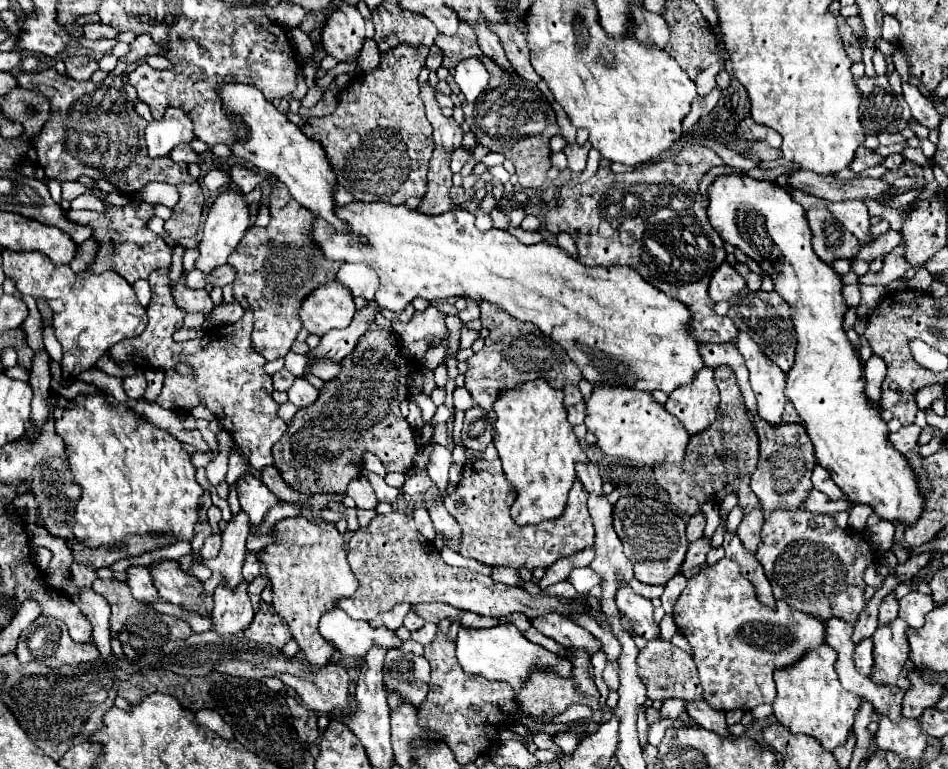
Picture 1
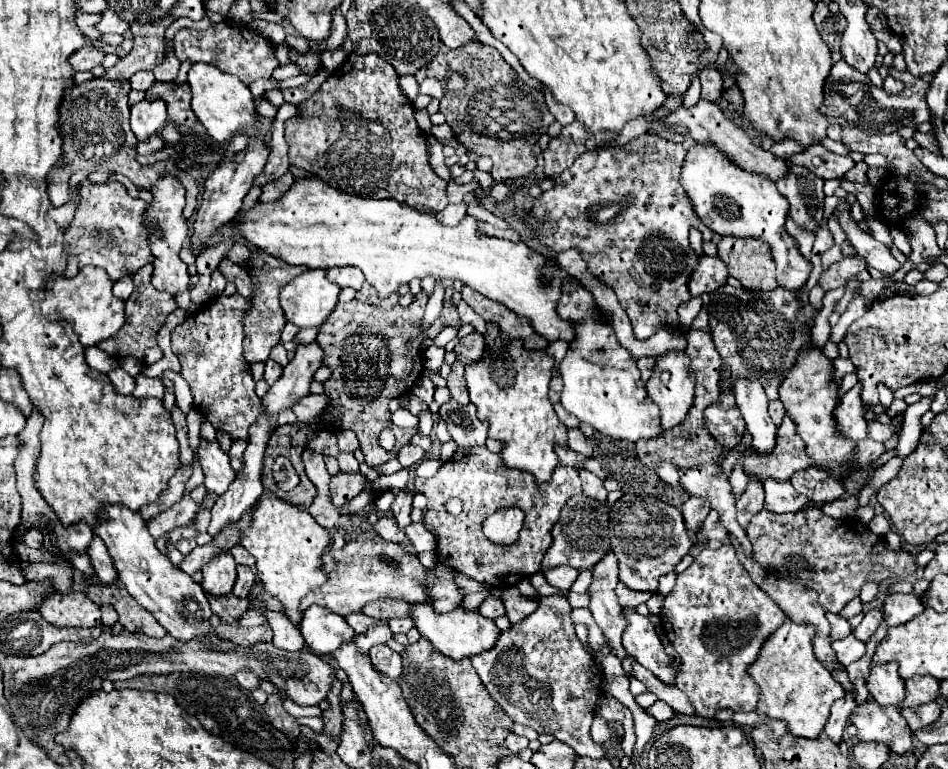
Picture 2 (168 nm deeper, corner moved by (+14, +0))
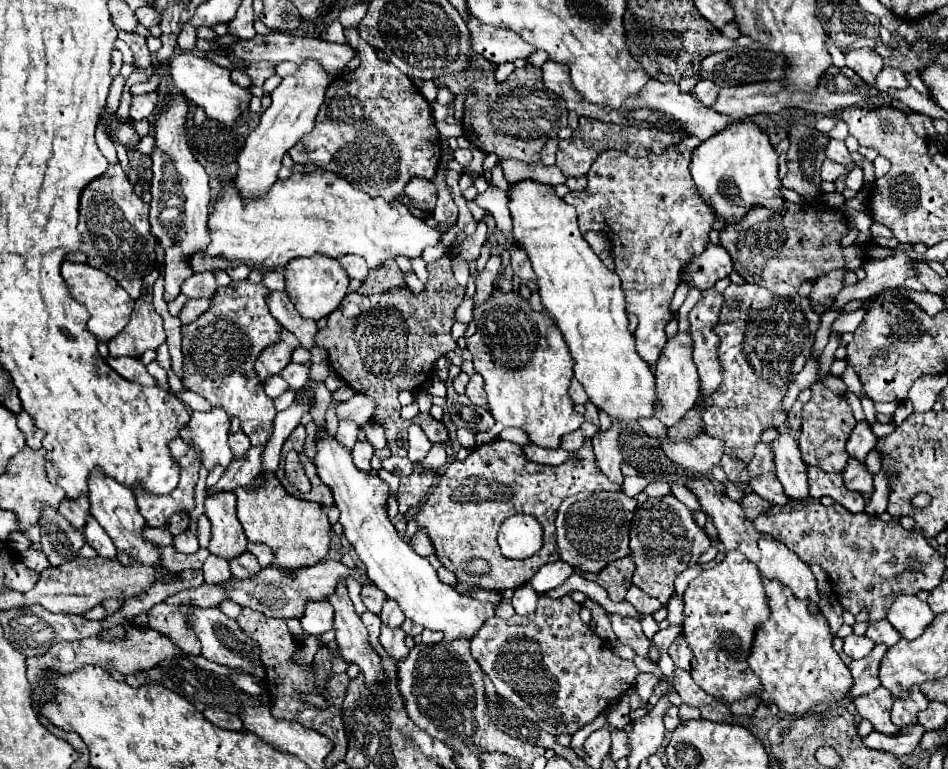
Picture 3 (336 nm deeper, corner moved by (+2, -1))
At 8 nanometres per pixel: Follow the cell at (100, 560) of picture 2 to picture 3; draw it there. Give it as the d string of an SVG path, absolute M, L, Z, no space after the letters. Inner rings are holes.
M94 518L90 522L86 522L84 536L86 536L86 542L98 552L98 556L108 558L108 560L116 560L114 542L110 542L110 536L102 530L102 526L98 526L98 522Z

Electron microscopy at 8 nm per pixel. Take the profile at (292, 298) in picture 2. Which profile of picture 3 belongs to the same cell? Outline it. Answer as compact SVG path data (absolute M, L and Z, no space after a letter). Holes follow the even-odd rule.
M296 258L296 262L290 262L284 268L286 276L286 294L290 294L290 300L294 302L296 310L302 314L302 318L308 320L320 320L332 314L338 304L348 294L348 274L342 270L342 266L332 258Z

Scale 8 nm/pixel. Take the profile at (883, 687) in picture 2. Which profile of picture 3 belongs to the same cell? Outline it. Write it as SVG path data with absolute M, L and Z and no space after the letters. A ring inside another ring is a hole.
M920 688L910 690L910 694L906 698L894 698L894 706L892 706L892 722L900 728L914 724L916 722L916 714L920 710L924 710L928 706L928 698L920 692Z

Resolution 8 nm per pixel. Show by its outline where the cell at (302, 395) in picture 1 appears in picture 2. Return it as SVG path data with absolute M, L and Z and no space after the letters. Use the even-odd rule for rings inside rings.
M308 395L292 407L298 421L300 423L310 423L310 425L320 423L322 413L326 413L326 409L328 409L328 397L326 395Z

